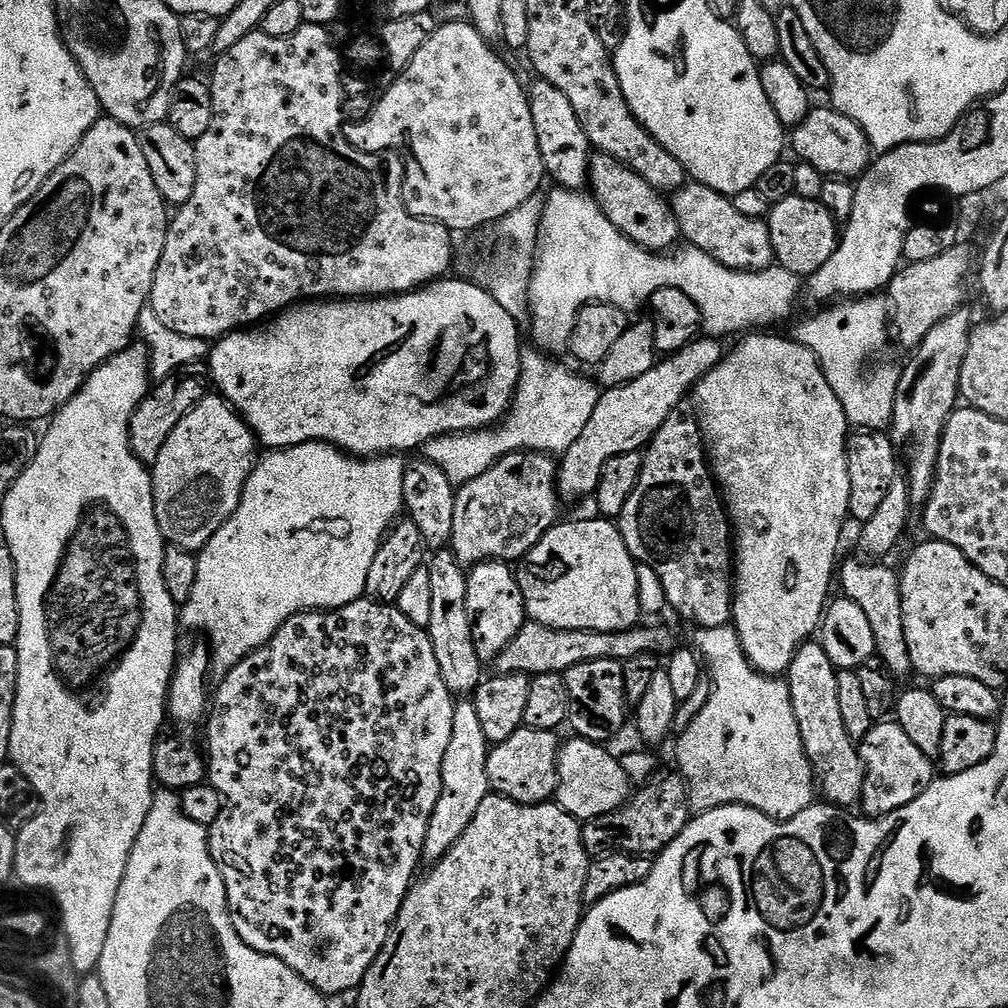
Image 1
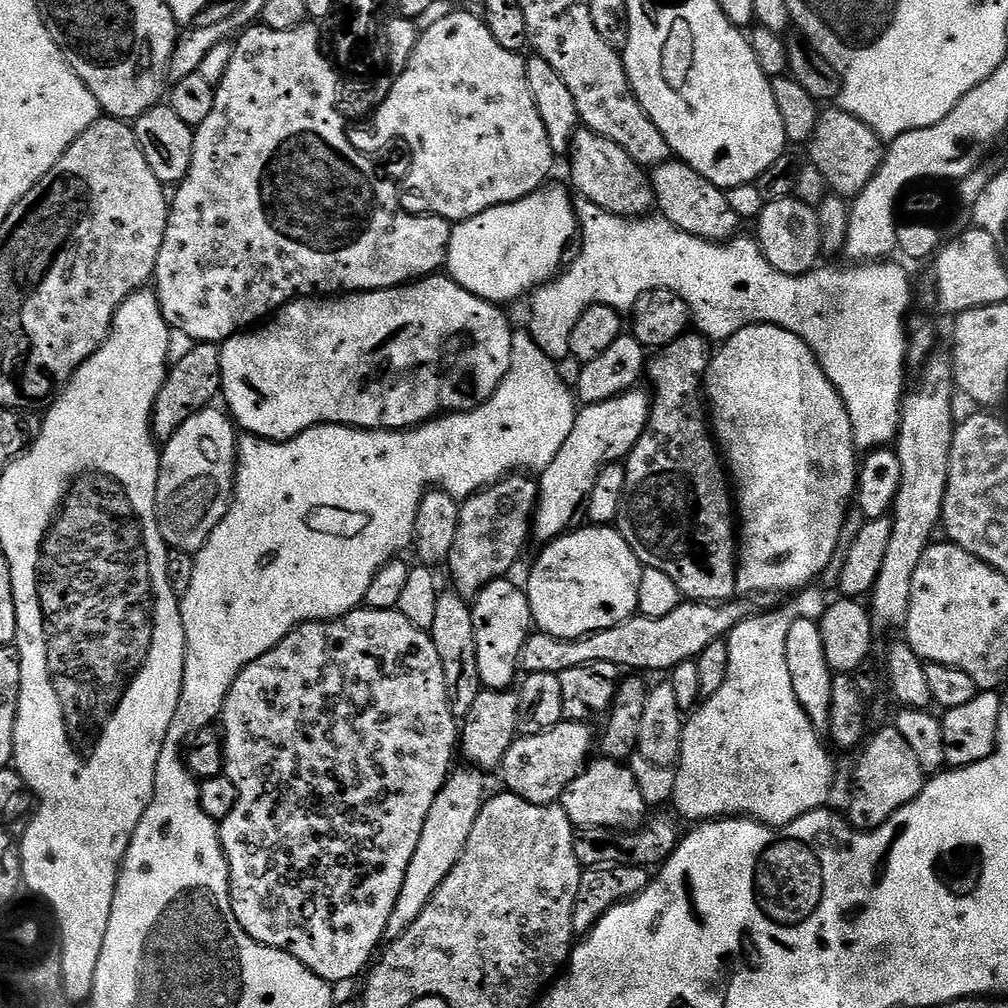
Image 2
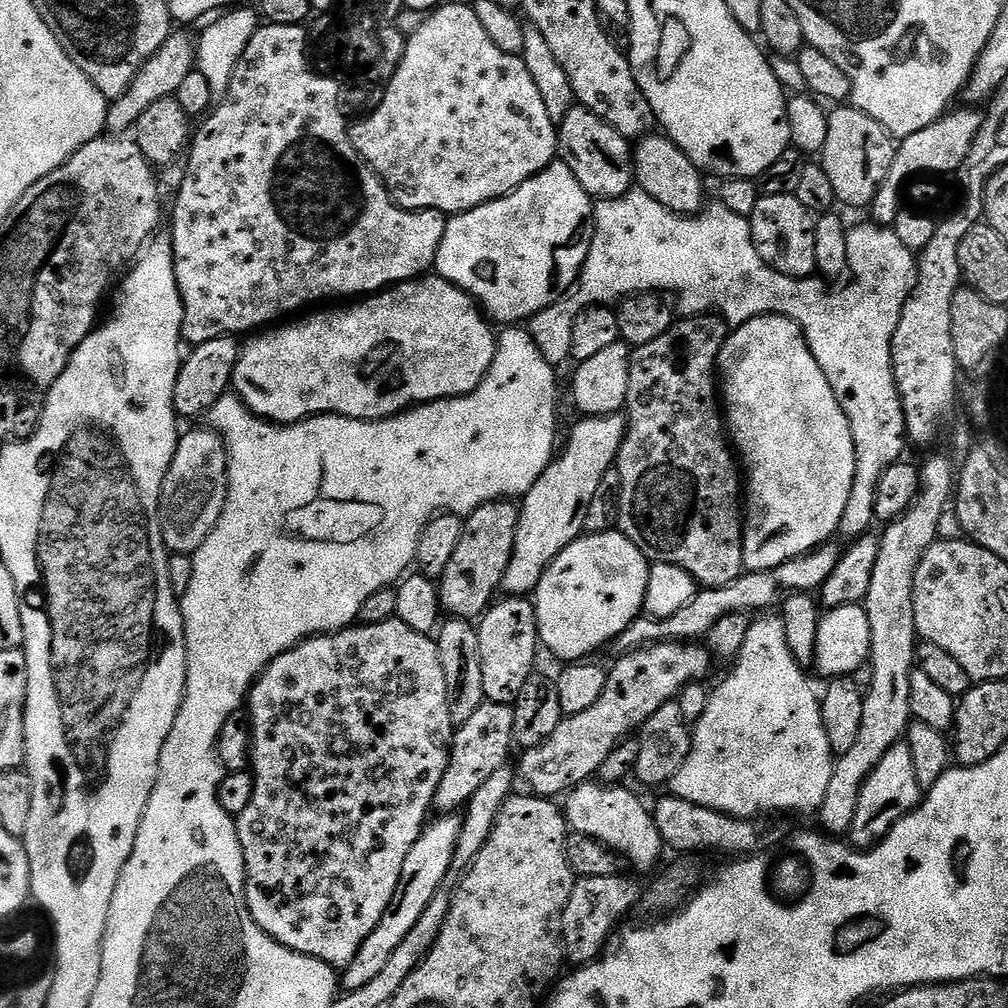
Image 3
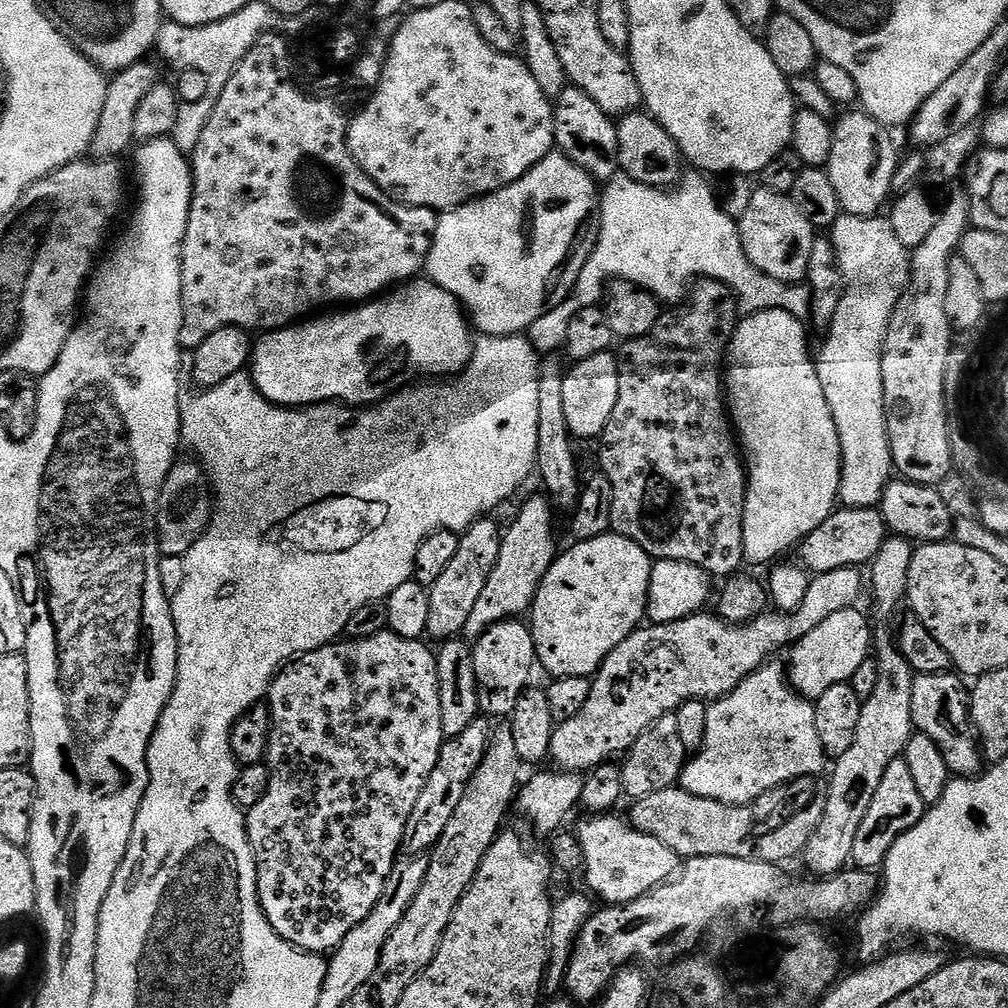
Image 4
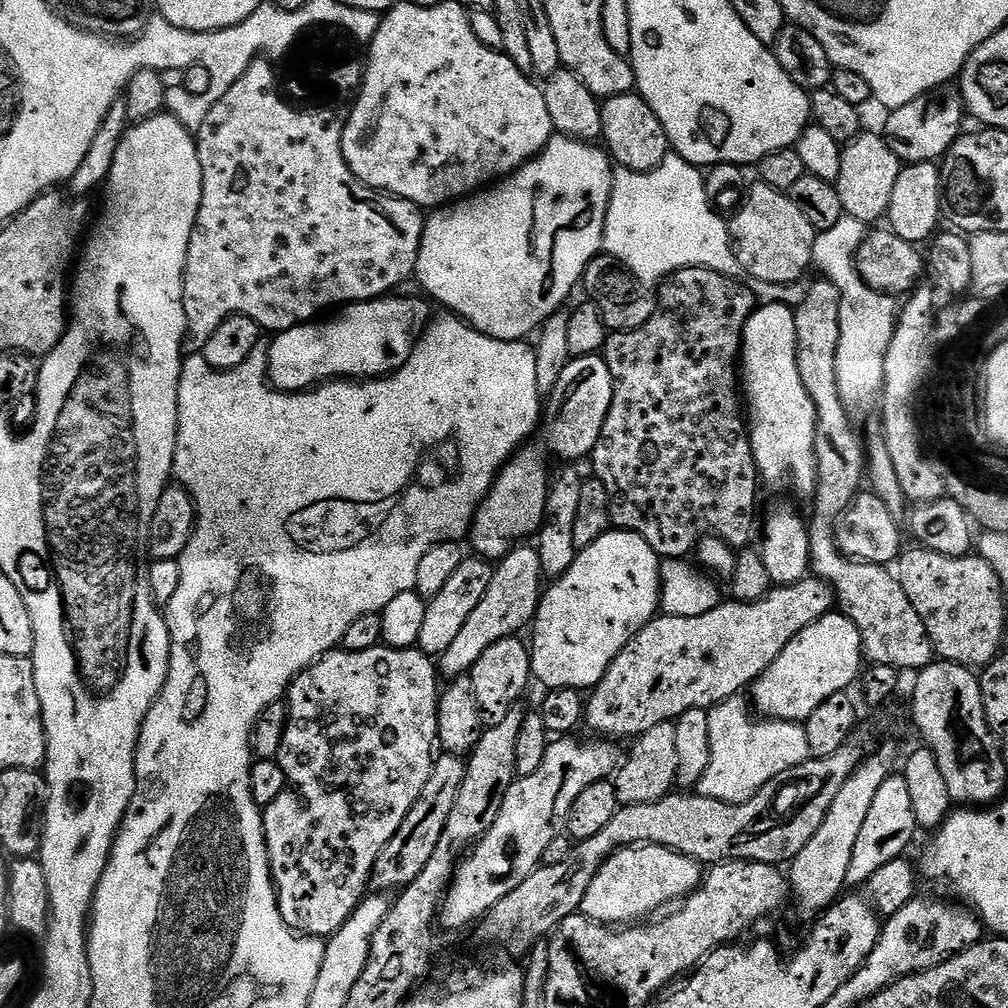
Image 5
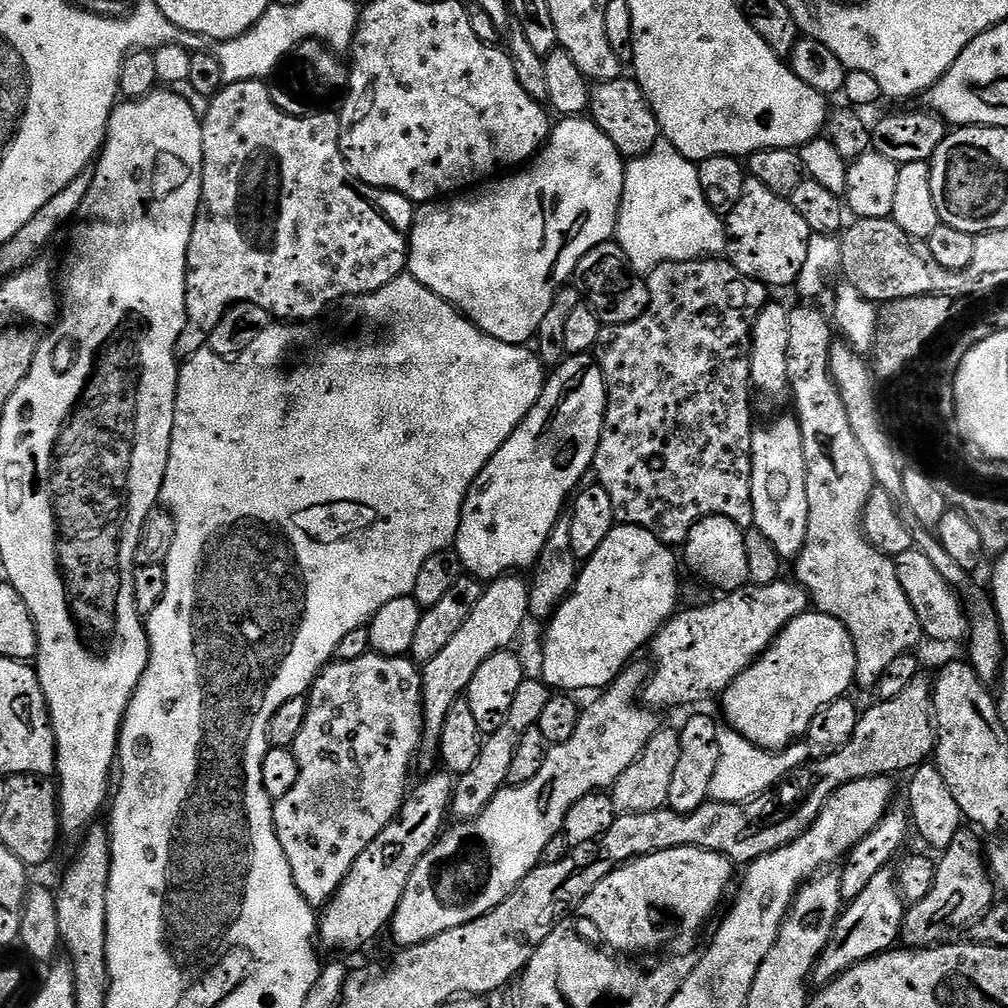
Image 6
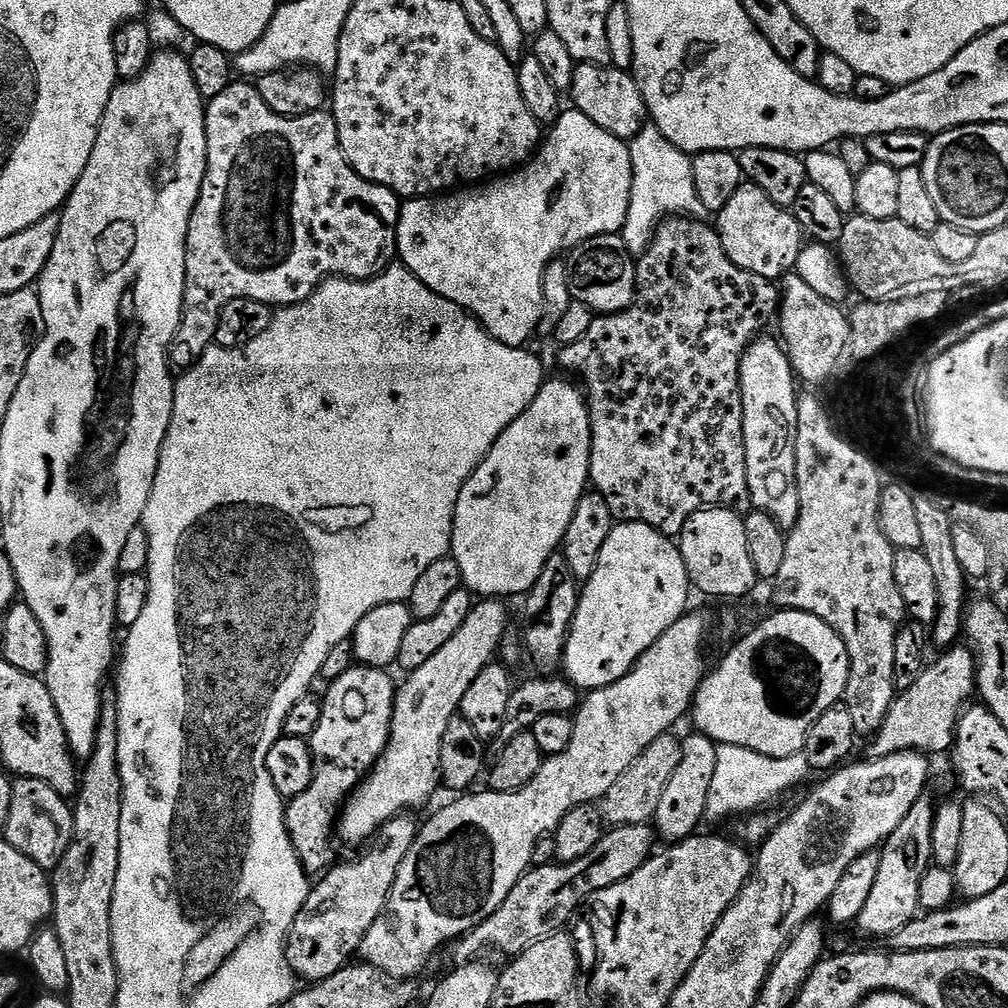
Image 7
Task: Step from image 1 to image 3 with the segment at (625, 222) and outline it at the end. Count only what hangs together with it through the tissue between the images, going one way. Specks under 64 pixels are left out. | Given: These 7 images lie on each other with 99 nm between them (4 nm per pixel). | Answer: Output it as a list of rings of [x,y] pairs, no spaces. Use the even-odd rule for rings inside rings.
[[[574,107],[558,122],[556,129],[556,155],[559,163],[570,166],[570,171],[578,182],[582,182],[582,190],[586,190],[594,198],[600,200],[617,200],[618,197],[633,191],[634,169],[632,166],[632,154],[634,148],[629,137],[618,134],[614,126],[607,124],[598,114],[594,114],[588,108]]]

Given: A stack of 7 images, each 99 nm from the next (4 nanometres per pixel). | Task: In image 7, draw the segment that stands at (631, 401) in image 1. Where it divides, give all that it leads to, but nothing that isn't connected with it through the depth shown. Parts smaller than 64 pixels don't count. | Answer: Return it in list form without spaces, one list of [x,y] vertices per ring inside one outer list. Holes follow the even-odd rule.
[[[484,598],[473,603],[470,614],[466,617],[466,622],[462,622],[458,634],[454,634],[454,638],[450,638],[450,642],[446,642],[446,646],[442,646],[442,650],[438,650],[438,654],[434,654],[430,662],[418,666],[418,670],[409,672],[403,677],[404,684],[402,680],[396,690],[392,727],[388,729],[388,745],[379,760],[376,761],[376,765],[372,767],[371,772],[360,781],[356,791],[348,797],[338,817],[339,839],[341,836],[348,844],[360,844],[363,840],[364,843],[371,841],[387,820],[392,820],[395,816],[412,810],[408,808],[422,807],[435,794],[436,787],[438,789],[441,787],[442,734],[446,734],[446,726],[452,717],[459,713],[462,694],[470,690],[474,678],[482,674],[484,667],[493,663],[495,656],[492,655],[495,652],[497,655],[501,651],[502,639],[500,638],[508,628],[508,608],[504,604],[507,603],[500,598]]]

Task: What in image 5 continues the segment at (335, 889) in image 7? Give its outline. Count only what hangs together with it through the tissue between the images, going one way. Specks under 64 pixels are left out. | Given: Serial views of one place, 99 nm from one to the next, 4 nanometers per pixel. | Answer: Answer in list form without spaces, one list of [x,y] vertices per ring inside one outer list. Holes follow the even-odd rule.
[[[447,754],[435,757],[432,773],[426,782],[423,794],[418,798],[418,802],[414,802],[398,834],[394,834],[394,838],[386,842],[382,854],[378,854],[378,862],[372,871],[371,887],[373,889],[402,890],[407,884],[414,882],[418,874],[422,874],[422,866],[430,862],[434,854],[434,846],[438,846],[438,838],[442,838],[442,830],[446,830],[446,818],[450,818],[450,810],[454,810],[454,798],[458,798],[465,767],[465,761],[461,757]]]

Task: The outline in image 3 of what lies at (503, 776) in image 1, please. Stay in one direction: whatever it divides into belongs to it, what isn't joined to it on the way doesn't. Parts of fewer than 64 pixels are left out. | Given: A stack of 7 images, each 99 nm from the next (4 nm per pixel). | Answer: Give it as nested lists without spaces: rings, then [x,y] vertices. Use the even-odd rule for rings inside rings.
[[[665,642],[649,644],[647,648],[640,648],[636,652],[626,652],[619,657],[616,665],[608,668],[606,690],[602,690],[602,698],[590,706],[590,710],[582,710],[582,714],[565,716],[561,720],[558,730],[546,738],[538,746],[527,749],[520,760],[518,776],[521,781],[529,784],[535,795],[545,798],[560,798],[577,788],[579,784],[591,781],[599,773],[602,762],[610,758],[613,748],[617,744],[629,739],[647,720],[654,710],[664,704],[671,704],[687,684],[695,684],[705,679],[704,675],[714,665],[714,657],[707,647],[700,642]]]

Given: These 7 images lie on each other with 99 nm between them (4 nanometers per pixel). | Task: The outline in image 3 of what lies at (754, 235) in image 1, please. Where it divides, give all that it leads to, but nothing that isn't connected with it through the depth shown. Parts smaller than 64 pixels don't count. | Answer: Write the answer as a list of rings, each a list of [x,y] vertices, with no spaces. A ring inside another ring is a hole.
[[[649,134],[639,137],[634,144],[632,166],[635,187],[641,192],[650,194],[654,202],[662,202],[666,210],[677,212],[679,216],[694,216],[705,207],[705,177],[696,164],[690,162],[688,155],[667,136]]]

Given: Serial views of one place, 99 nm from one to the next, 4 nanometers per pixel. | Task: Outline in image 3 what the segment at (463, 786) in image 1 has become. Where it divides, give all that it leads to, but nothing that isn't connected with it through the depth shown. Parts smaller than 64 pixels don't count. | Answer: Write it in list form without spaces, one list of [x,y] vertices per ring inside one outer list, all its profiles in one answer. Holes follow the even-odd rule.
[[[444,814],[433,819],[425,827],[424,832],[414,842],[410,854],[406,854],[406,863],[402,865],[402,878],[398,878],[398,886],[394,890],[394,898],[390,898],[390,906],[386,906],[386,914],[382,914],[382,922],[374,926],[374,934],[362,942],[358,954],[349,962],[348,967],[342,972],[342,988],[344,992],[353,992],[373,978],[382,974],[386,962],[390,962],[390,954],[402,946],[402,938],[414,930],[418,918],[422,918],[426,906],[445,887],[444,879],[452,872],[452,859],[454,850],[458,846],[458,834],[460,833],[461,817],[456,814]]]

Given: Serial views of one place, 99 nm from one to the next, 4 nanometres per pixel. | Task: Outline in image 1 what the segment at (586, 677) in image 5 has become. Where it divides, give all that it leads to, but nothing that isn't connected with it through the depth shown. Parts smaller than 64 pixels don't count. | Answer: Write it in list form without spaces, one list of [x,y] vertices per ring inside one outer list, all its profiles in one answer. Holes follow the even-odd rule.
[[[595,519],[576,520],[573,524],[558,522],[519,561],[516,580],[520,583],[529,621],[558,630],[591,632],[621,632],[641,623],[637,563],[633,560],[619,527],[611,519]]]

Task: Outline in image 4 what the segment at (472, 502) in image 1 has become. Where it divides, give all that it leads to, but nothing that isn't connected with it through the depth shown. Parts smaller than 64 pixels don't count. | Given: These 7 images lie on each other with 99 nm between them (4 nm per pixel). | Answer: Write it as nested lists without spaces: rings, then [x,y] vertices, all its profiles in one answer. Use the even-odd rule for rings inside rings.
[[[481,518],[475,520],[460,536],[458,551],[450,562],[450,567],[428,589],[430,619],[426,621],[427,635],[433,636],[436,642],[457,639],[463,633],[482,590],[486,590],[486,582],[494,570],[494,562],[498,562],[501,535],[501,525],[496,525],[492,518]]]

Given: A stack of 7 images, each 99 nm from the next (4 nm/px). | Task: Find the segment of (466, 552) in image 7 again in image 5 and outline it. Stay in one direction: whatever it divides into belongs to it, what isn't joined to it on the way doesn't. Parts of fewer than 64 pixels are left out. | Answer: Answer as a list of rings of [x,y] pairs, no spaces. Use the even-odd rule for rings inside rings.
[[[603,355],[577,356],[569,360],[566,370],[562,370],[562,378],[558,378],[558,386],[552,395],[547,397],[546,411],[542,416],[542,432],[548,448],[556,456],[561,456],[564,462],[580,462],[583,458],[591,457],[594,446],[602,434],[602,426],[606,422],[606,414],[612,401],[612,375],[610,366],[606,366]],[[528,442],[516,455],[501,468],[486,498],[480,503],[470,529],[471,551],[475,555],[499,562],[507,552],[511,552],[527,536],[535,537],[544,525],[546,504],[548,502],[548,456],[538,445]]]

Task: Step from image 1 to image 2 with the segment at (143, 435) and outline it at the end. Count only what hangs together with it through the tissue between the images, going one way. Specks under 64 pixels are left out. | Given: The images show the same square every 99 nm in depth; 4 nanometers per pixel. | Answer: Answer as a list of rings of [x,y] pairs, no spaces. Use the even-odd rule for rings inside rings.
[[[197,343],[190,354],[181,361],[173,363],[168,369],[162,390],[158,390],[158,398],[152,411],[152,434],[157,441],[167,442],[174,438],[178,426],[186,422],[186,418],[194,418],[204,408],[213,403],[212,400],[221,395],[222,358],[219,347],[215,344]]]

